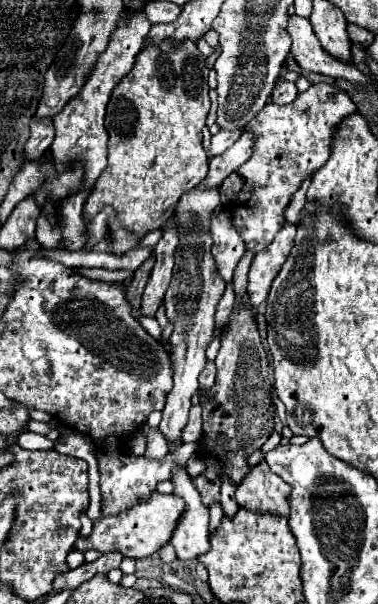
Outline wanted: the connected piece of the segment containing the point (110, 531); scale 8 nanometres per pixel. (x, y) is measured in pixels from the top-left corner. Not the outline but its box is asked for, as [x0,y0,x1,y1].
[75,491,181,557]

